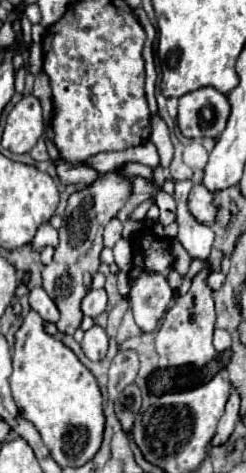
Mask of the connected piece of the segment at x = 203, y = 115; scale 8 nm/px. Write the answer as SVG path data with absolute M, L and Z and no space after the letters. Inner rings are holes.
M199 88L179 98L177 124L187 138L217 138L229 118L229 100L213 88Z

